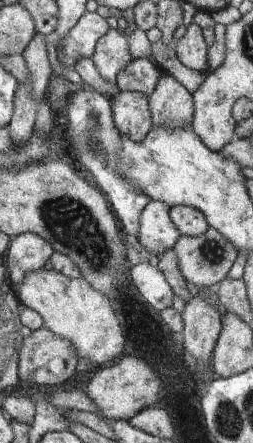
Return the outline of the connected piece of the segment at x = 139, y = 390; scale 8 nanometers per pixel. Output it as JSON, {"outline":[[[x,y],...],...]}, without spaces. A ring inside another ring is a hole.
{"outline":[[[121,357],[118,363],[94,371],[93,378],[89,381],[86,393],[99,409],[99,413],[107,419],[130,420],[142,409],[151,407],[159,397],[159,379],[154,369],[141,357]]]}

